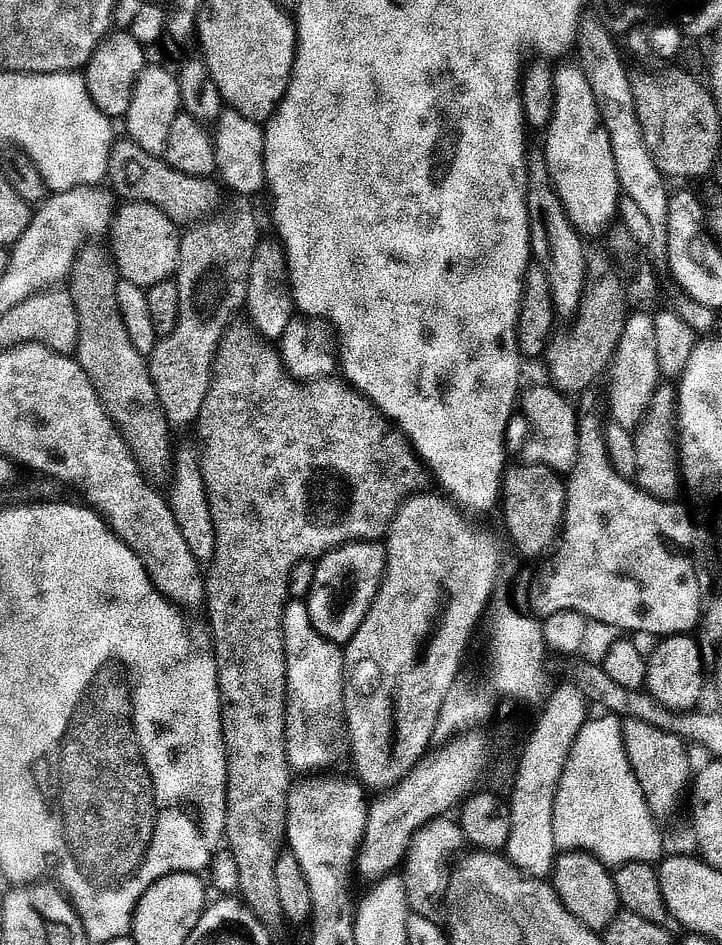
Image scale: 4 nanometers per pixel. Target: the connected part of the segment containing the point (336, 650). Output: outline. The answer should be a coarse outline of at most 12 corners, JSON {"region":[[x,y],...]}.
{"region":[[285,606],[288,767],[346,752],[344,653]]}

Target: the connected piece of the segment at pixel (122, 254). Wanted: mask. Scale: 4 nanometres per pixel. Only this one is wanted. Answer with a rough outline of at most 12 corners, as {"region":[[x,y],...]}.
{"region":[[125,203],[108,235],[119,277],[145,290],[177,275],[181,229]]}

